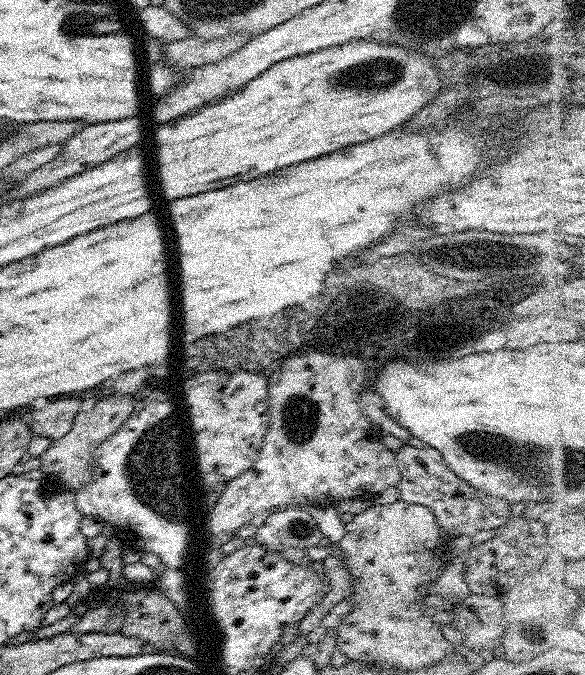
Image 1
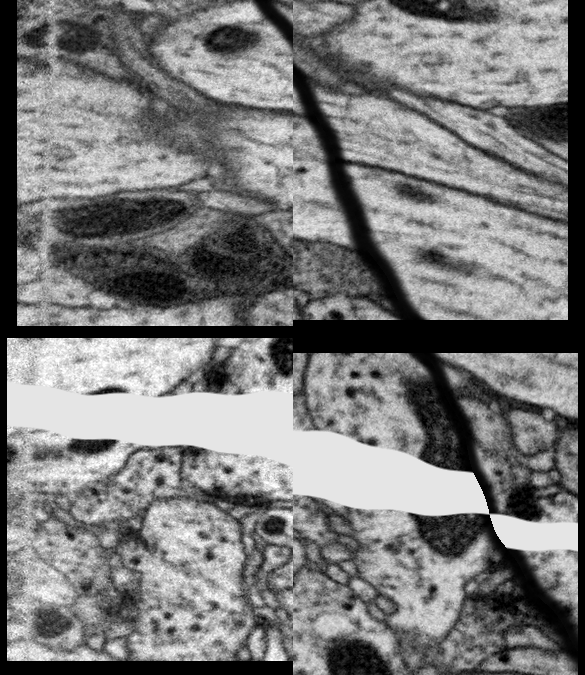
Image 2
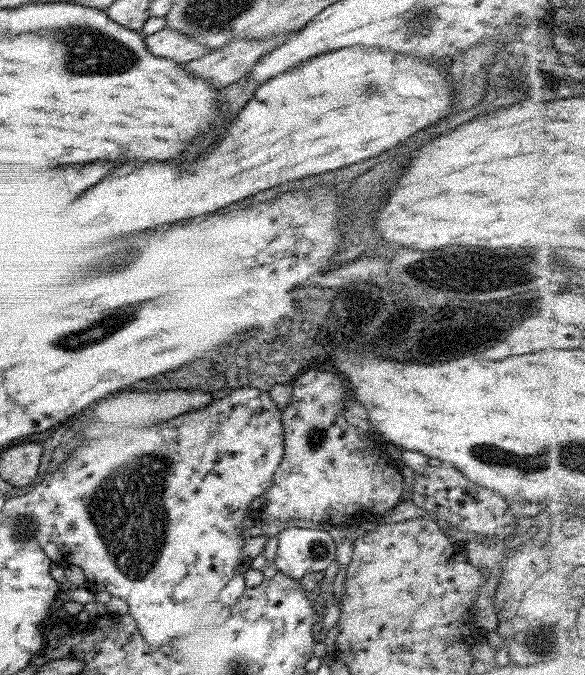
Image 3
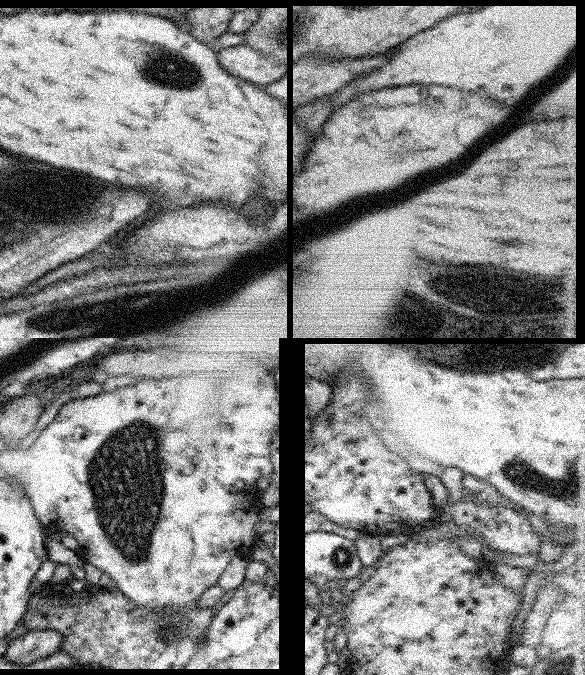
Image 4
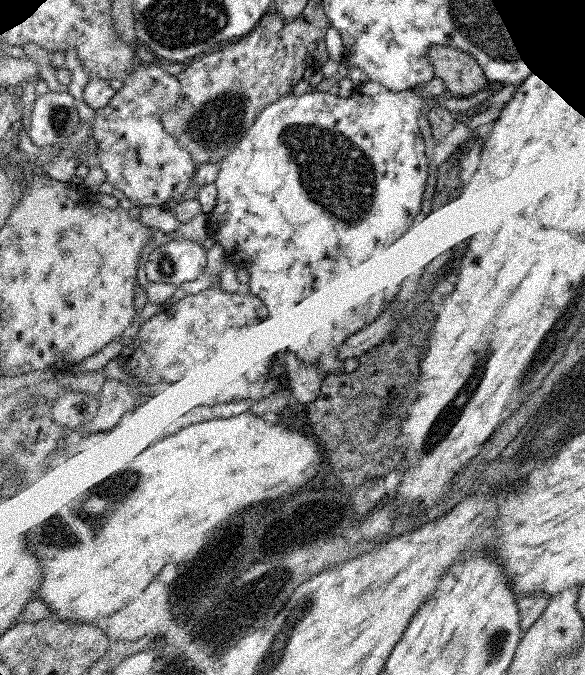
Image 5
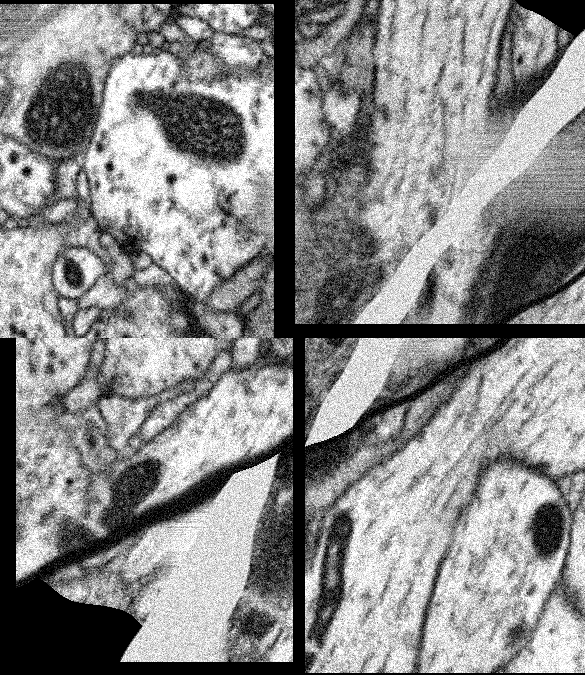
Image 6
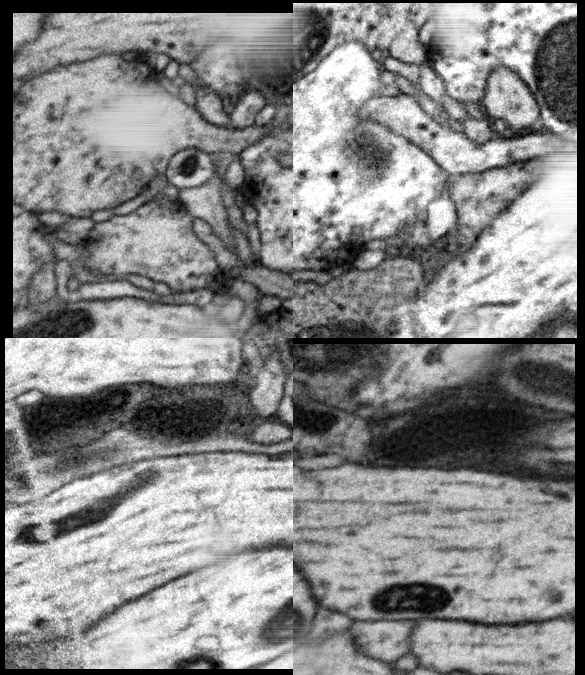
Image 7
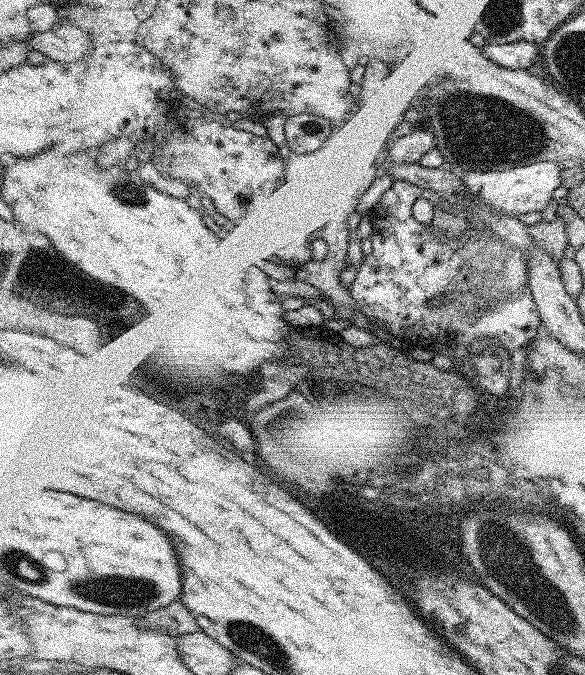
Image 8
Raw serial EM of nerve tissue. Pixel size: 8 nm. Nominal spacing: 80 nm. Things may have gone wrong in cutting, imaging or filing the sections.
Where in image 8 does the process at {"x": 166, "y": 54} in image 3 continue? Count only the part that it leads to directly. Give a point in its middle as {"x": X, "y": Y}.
{"x": 211, "y": 663}

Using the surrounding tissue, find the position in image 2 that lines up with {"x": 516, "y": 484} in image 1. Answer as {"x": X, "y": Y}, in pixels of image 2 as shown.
{"x": 68, "y": 482}

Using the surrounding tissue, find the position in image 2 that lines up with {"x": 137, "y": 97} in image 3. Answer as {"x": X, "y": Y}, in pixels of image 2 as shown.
{"x": 386, "y": 37}

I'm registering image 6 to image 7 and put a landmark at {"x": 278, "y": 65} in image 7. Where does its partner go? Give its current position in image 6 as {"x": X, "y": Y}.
{"x": 55, "y": 133}

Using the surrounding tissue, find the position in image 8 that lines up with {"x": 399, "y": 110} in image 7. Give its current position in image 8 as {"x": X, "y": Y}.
{"x": 543, "y": 250}

